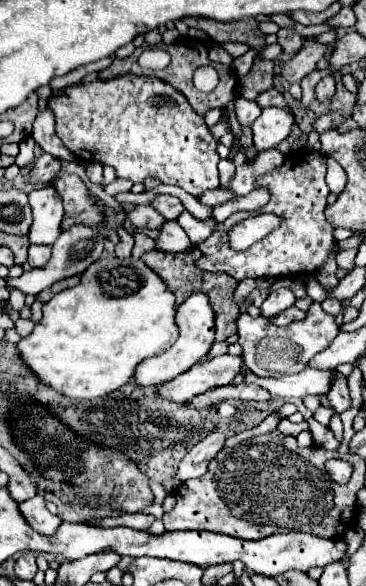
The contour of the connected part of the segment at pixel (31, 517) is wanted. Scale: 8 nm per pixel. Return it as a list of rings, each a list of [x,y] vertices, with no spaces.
[[[37,494],[35,498],[29,498],[27,502],[21,502],[19,510],[25,516],[25,520],[31,524],[31,528],[39,534],[51,536],[51,534],[55,534],[55,530],[59,530],[61,518],[51,514],[45,508],[45,498],[41,494]]]

